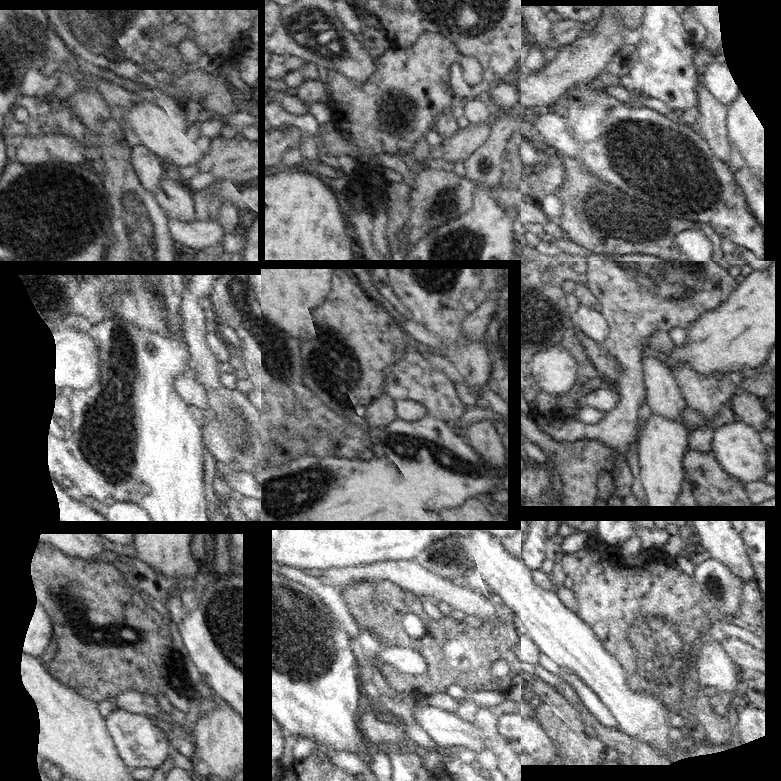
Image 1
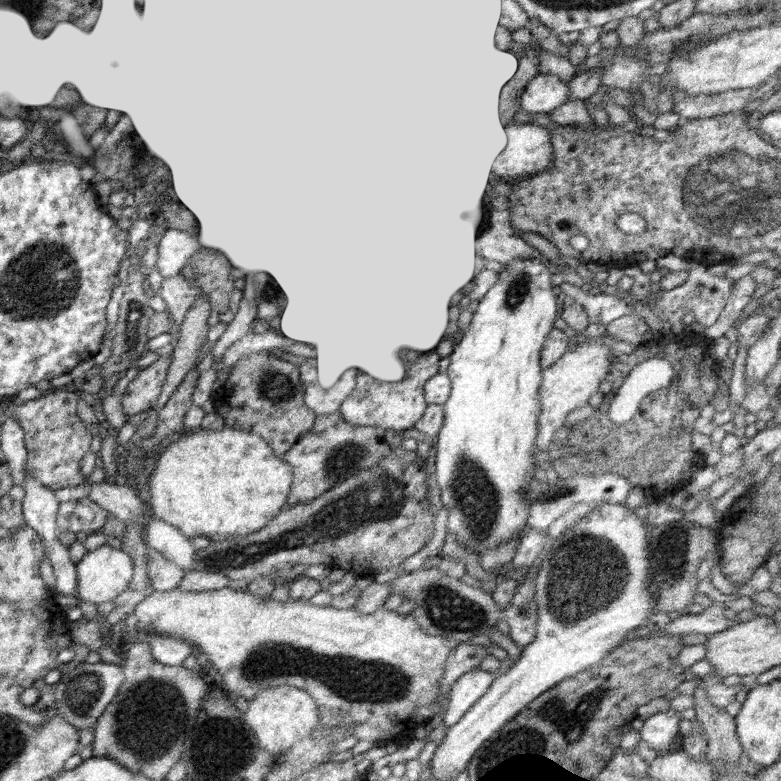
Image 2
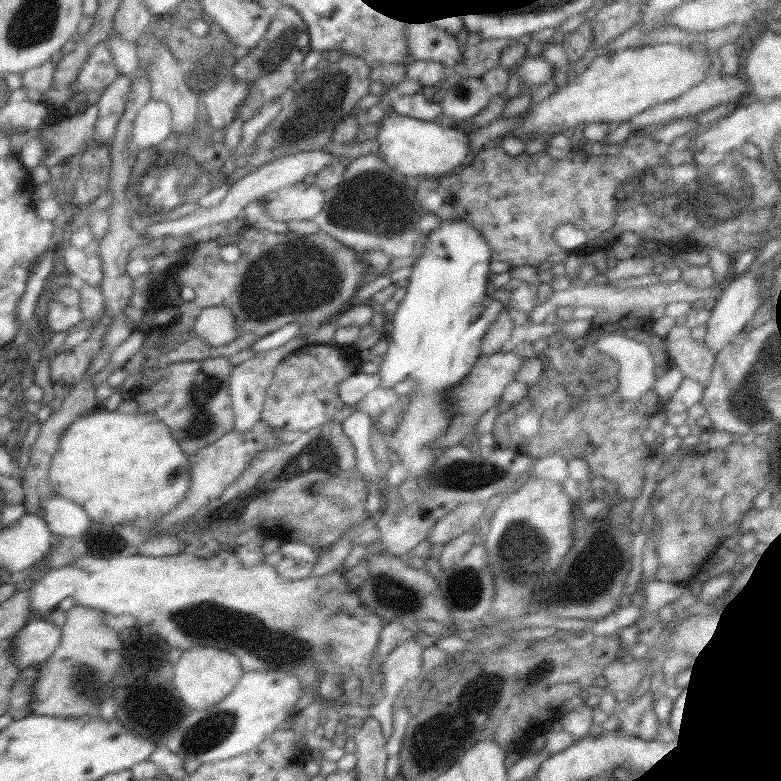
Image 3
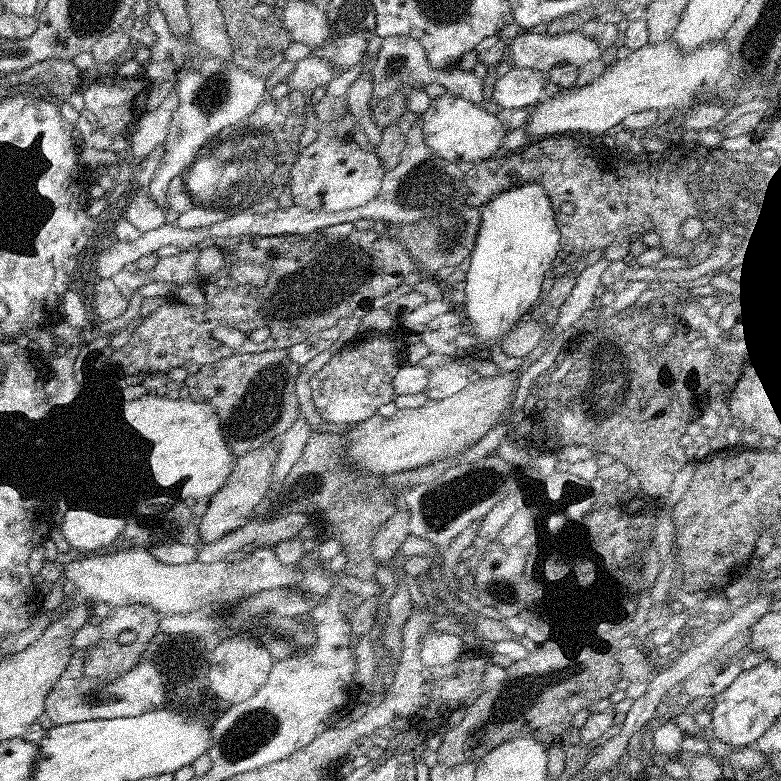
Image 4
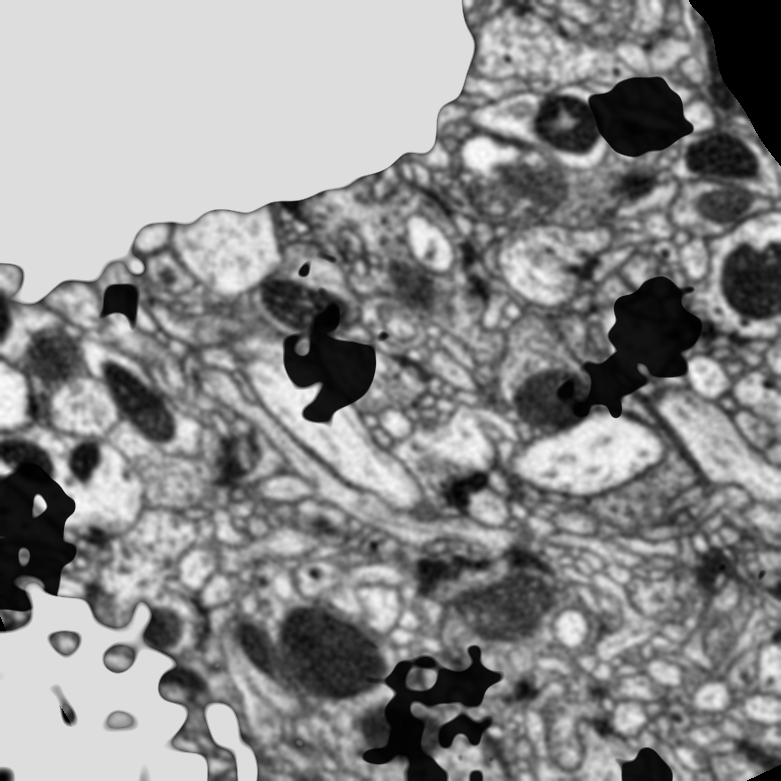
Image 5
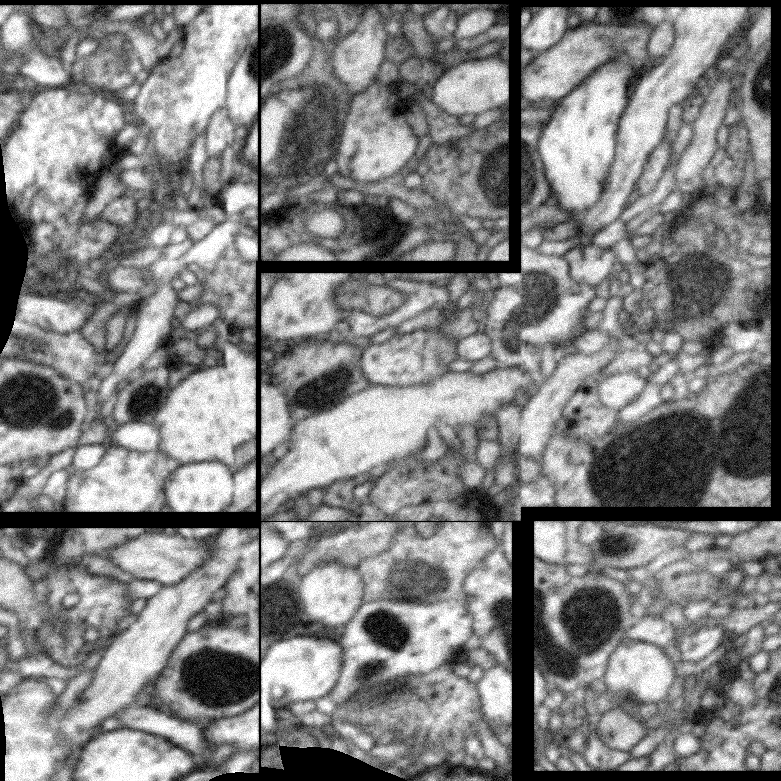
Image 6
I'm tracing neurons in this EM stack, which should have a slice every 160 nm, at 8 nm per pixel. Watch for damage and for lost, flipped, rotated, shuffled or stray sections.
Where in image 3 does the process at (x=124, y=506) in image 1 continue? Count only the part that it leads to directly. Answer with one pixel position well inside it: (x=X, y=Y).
(x=405, y=663)

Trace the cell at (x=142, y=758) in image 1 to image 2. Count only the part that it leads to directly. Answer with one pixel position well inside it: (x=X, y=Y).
(x=661, y=730)

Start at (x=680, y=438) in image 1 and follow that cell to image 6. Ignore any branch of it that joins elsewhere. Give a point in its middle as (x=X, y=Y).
(x=479, y=86)

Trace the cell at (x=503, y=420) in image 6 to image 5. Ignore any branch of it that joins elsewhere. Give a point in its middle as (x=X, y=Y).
(x=283, y=488)

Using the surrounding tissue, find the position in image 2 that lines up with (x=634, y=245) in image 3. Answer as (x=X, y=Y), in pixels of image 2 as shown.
(x=681, y=252)

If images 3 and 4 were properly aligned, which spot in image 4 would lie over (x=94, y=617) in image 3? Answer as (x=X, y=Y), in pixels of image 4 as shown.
(x=127, y=623)

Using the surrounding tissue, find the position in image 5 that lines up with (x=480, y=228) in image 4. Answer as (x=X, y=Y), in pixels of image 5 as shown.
(x=572, y=420)

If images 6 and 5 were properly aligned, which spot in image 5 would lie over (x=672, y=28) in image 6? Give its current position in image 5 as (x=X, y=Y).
(x=755, y=485)

